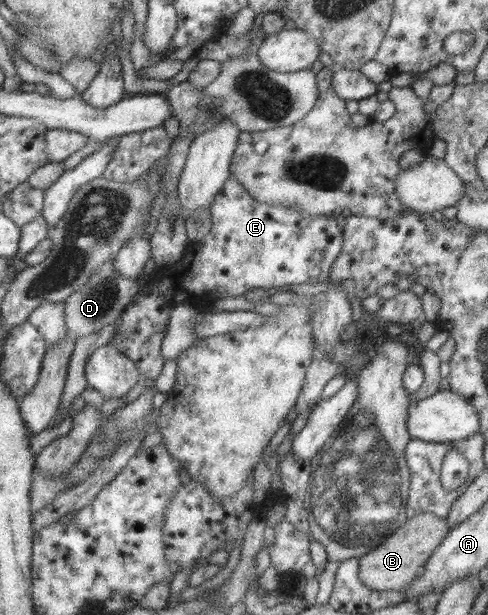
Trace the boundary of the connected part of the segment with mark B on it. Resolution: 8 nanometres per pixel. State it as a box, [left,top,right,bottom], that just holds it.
[357,512,450,591]

